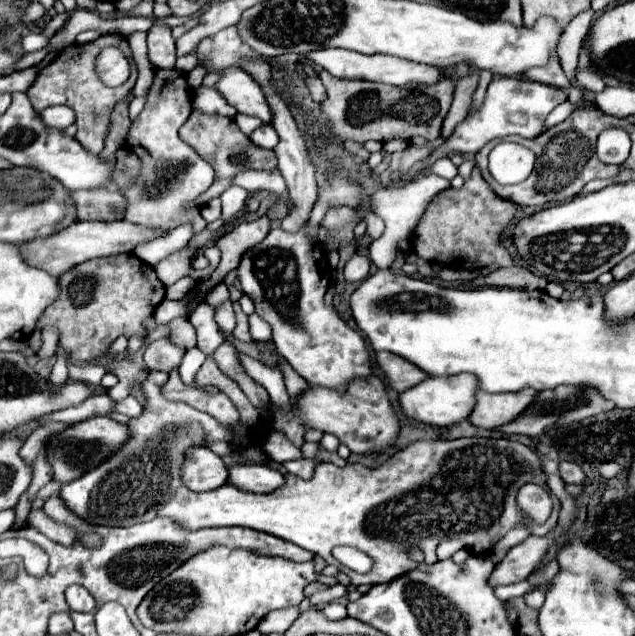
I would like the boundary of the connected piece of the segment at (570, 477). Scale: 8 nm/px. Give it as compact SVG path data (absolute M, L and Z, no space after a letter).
M566 466L560 468L560 478L564 482L572 482L572 484L584 484L586 482L586 474L582 470L568 470Z

